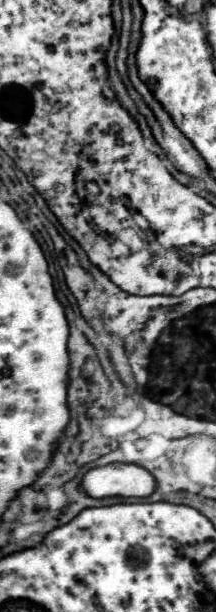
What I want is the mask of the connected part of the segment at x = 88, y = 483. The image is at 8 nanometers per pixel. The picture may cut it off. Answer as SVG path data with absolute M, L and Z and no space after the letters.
M111 463L89 469L83 475L81 491L93 499L147 497L153 493L153 475L139 465Z

